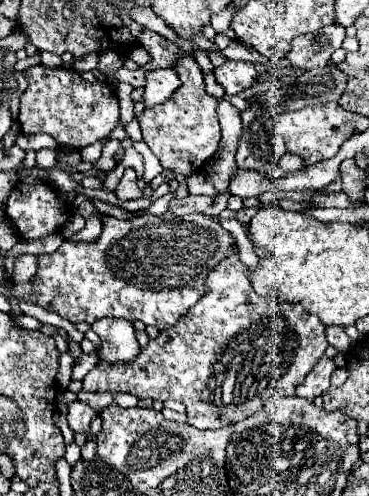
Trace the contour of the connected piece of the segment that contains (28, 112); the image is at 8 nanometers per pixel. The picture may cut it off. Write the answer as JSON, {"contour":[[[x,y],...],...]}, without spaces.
{"contour":[[[36,64],[28,68],[28,88],[20,96],[20,130],[26,134],[46,132],[62,148],[80,150],[112,132],[118,124],[118,98],[116,92],[106,84],[88,84],[76,70],[70,68],[48,68]]]}

